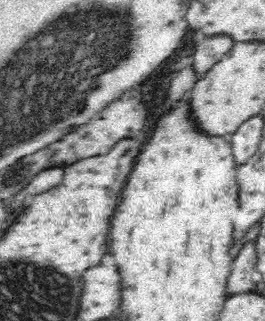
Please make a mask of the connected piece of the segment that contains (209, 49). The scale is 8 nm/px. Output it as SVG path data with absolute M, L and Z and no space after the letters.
M211 35L205 37L199 45L196 45L194 51L194 64L197 67L198 76L201 78L213 65L231 51L231 48L237 43L234 37L229 35Z

